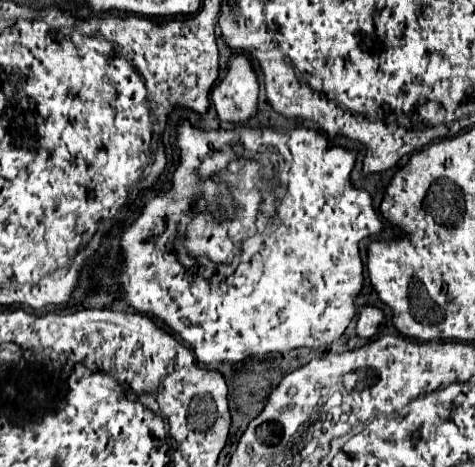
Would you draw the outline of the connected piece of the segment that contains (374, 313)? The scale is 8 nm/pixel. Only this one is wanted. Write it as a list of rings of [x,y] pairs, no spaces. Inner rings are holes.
[[[360,307],[356,319],[358,319],[356,333],[358,333],[362,339],[372,339],[372,337],[378,335],[380,329],[384,327],[386,315],[384,315],[382,309],[376,309],[376,307]]]

